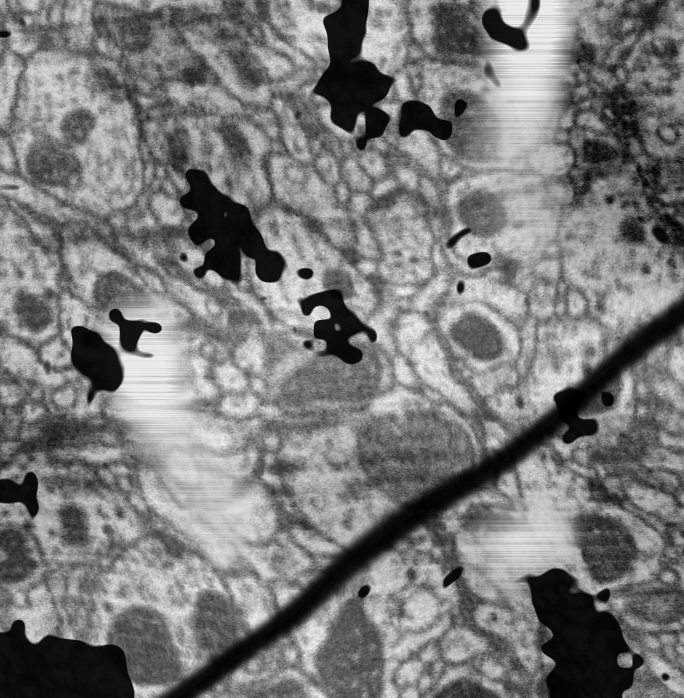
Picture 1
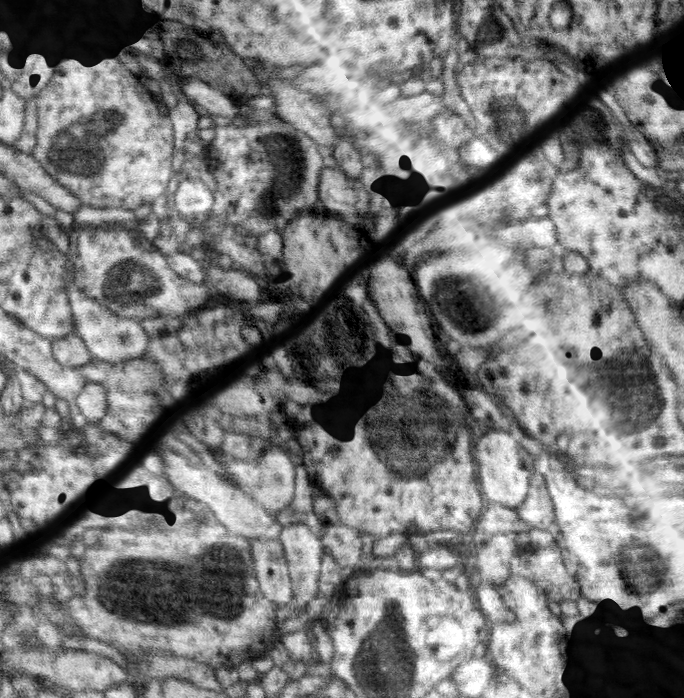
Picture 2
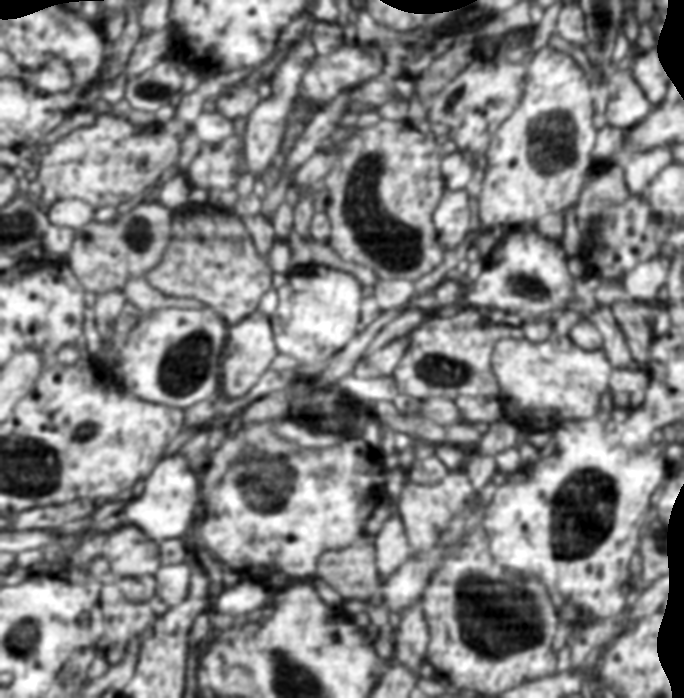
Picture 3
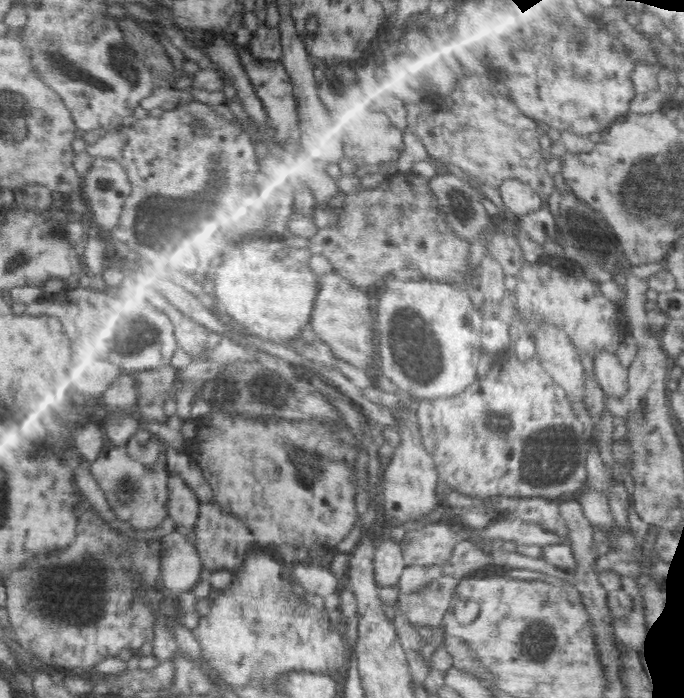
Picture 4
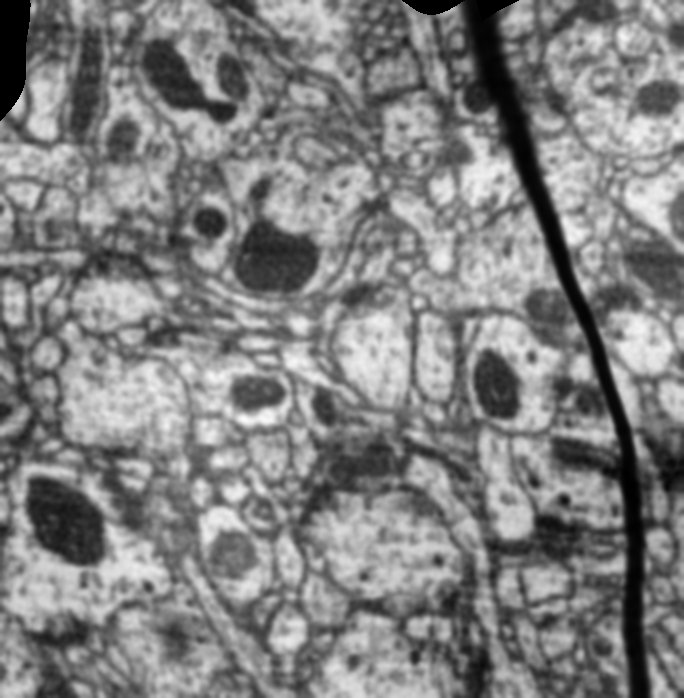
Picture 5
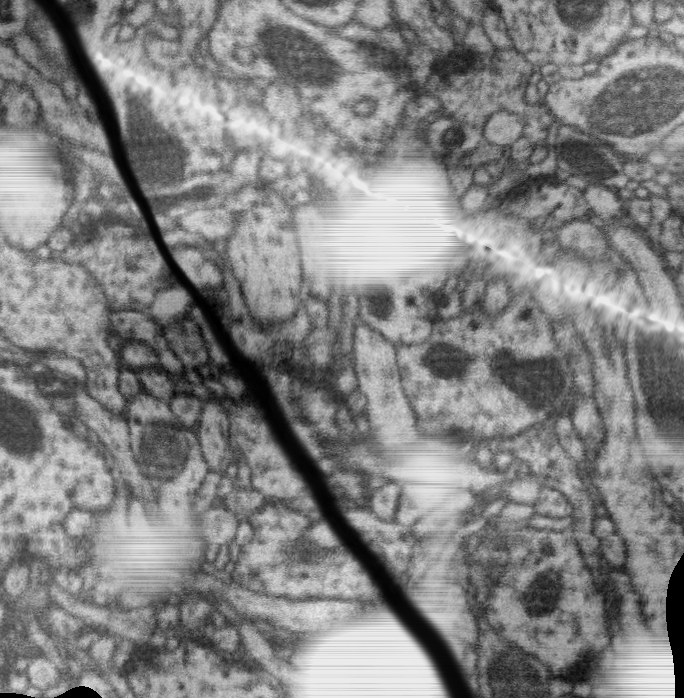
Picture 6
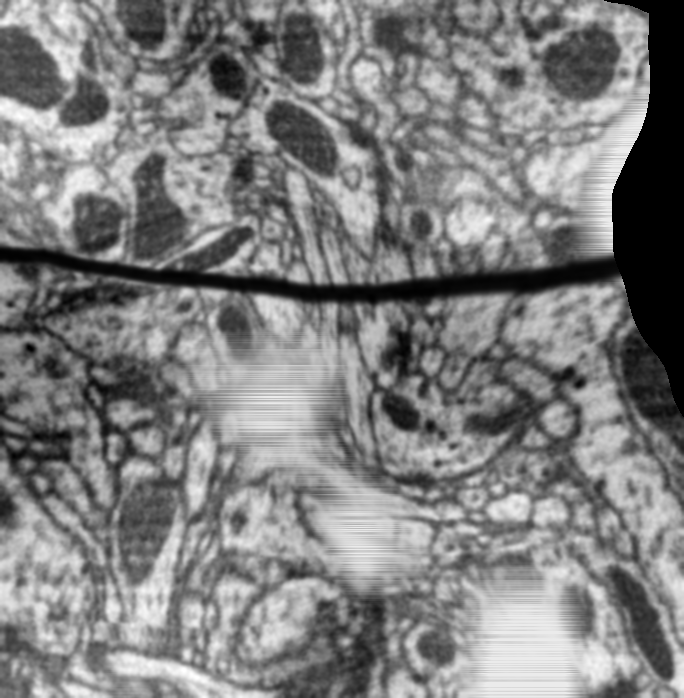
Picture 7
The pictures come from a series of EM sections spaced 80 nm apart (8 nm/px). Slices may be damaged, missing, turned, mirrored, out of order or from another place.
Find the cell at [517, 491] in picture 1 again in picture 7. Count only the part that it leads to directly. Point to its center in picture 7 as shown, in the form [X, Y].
[416, 533]

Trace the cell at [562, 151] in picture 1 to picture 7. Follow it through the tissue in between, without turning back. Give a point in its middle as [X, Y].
[470, 224]

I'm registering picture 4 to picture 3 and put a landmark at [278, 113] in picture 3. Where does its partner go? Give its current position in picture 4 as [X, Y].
[305, 111]

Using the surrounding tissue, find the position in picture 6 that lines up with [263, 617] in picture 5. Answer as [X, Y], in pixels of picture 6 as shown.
[194, 505]

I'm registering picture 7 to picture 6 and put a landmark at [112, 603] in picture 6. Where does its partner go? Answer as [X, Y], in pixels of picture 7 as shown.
[98, 682]

